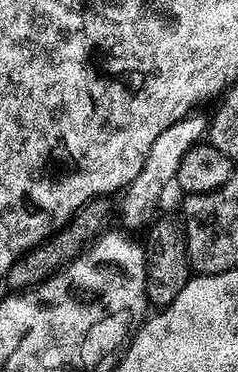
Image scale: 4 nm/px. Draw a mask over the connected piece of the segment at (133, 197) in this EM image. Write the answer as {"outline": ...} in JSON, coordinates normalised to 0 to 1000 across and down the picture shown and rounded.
{"outline":[[[811,301],[765,312],[765,323],[714,333],[714,344],[697,344],[697,355],[681,355],[664,363],[664,376],[647,376],[647,390],[630,395],[630,419],[613,419],[613,441],[597,441],[597,462],[580,462],[555,492],[521,503],[513,513],[521,535],[508,538],[504,554],[496,543],[496,575],[500,583],[504,575],[521,583],[525,610],[605,605],[618,610],[643,594],[639,573],[651,570],[655,551],[689,522],[689,500],[718,503],[739,487],[748,441],[765,441],[765,419],[782,419],[782,409],[798,409],[798,398],[815,398],[853,374],[840,371],[853,360],[861,368],[878,358],[878,309],[870,317],[840,304]]]}

